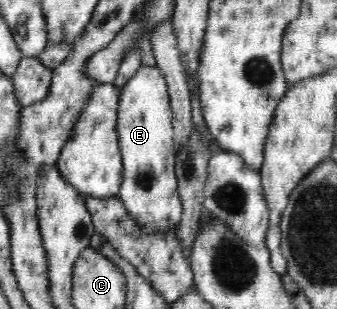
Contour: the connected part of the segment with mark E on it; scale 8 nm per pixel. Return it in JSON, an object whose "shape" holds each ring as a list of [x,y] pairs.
{"shape":[[[141,65],[137,73],[121,86],[119,95],[116,126],[123,181],[116,196],[146,233],[167,233],[178,226],[182,218],[183,204],[175,176],[177,154],[172,121],[172,107],[163,74],[156,65]]]}

